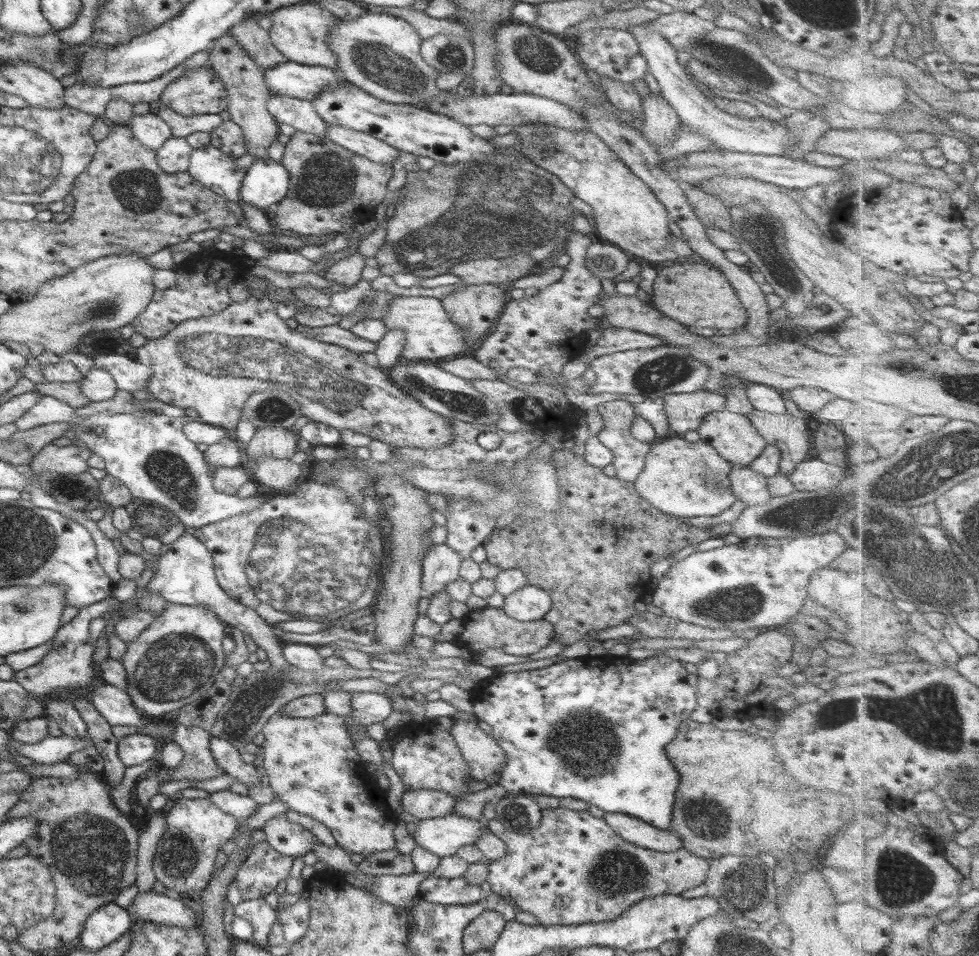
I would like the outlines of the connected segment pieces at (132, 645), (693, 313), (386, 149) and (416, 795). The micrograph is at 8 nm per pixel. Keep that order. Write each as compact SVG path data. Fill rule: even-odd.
M167 603L145 630L126 643L120 658L125 671L124 691L140 716L156 720L208 689L224 666L221 639L225 634L227 626L210 610Z
M697 259L658 267L651 294L649 304L654 310L666 318L673 318L683 327L739 331L748 318L726 276L717 268Z
M325 125L324 137L345 150L351 151L357 157L391 166L392 160L398 155L397 149L391 148L370 134L339 125Z
M426 789L405 790L399 798L403 811L417 818L417 821L448 816L453 813L455 801L457 799L447 793Z

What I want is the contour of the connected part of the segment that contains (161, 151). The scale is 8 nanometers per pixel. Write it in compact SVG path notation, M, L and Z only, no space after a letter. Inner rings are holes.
M169 137L156 150L157 166L167 174L185 173L192 148L184 138Z

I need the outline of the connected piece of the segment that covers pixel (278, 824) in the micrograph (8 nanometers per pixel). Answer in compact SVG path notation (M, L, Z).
M284 815L268 820L261 829L265 834L264 842L277 854L295 858L311 852L316 838L299 824L291 823Z

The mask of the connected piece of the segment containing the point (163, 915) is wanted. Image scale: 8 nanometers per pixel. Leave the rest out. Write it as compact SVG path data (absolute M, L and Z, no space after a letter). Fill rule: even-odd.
M152 890L138 892L128 904L126 911L133 921L139 919L177 928L197 929L196 912L191 911L183 903Z

